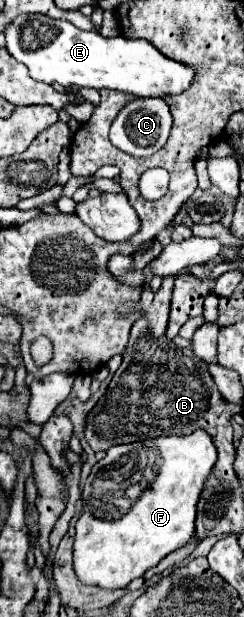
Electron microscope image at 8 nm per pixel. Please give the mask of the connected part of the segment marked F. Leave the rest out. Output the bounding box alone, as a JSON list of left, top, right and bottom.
[72,430,216,590]

